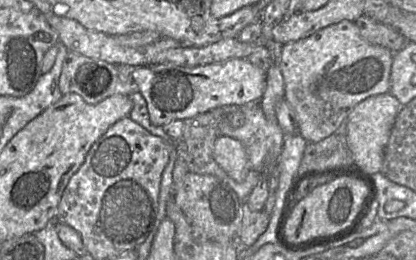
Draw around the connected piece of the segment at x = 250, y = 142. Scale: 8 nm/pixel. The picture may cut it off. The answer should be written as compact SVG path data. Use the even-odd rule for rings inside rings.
M259 102L246 104L240 107L244 115L244 123L239 127L231 127L228 123L223 122L220 124L220 135L237 139L244 145L251 169L244 181L234 181L219 167L214 160L211 160L206 164L195 164L191 162L188 167L188 172L217 177L226 183L236 193L240 201L246 201L252 189L264 176L266 168L276 165L277 159L283 147L284 133L277 121L268 121L266 119Z

